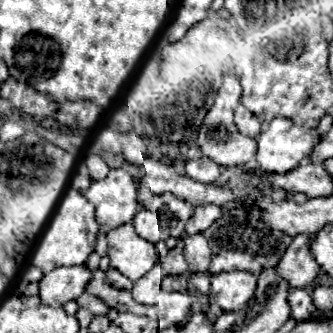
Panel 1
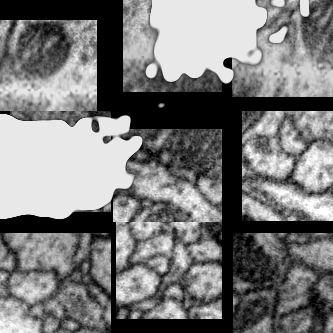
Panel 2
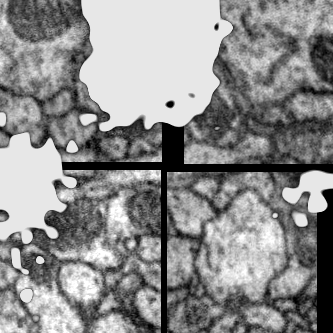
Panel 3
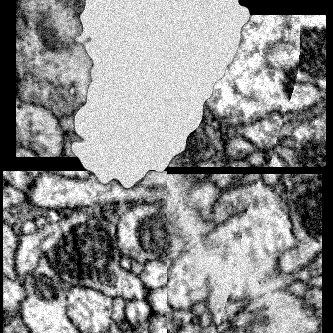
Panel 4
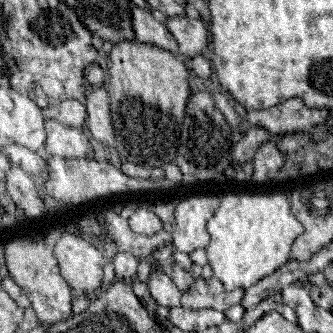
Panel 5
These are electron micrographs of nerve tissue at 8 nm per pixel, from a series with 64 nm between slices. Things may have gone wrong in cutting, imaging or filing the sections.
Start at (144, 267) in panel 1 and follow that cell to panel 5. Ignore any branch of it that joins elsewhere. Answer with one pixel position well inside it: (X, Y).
(191, 232)

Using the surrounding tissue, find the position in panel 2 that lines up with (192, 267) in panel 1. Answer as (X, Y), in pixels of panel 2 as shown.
(178, 248)

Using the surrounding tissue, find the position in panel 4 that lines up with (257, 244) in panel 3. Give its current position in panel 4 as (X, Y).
(260, 223)

